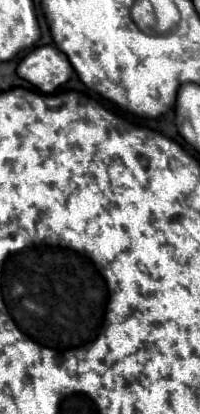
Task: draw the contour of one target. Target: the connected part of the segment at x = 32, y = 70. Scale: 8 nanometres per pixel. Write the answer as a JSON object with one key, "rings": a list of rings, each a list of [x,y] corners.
{"rings":[[[43,45],[33,49],[17,67],[17,75],[31,85],[35,85],[41,93],[51,95],[71,77],[71,63],[67,55],[53,45]]]}

